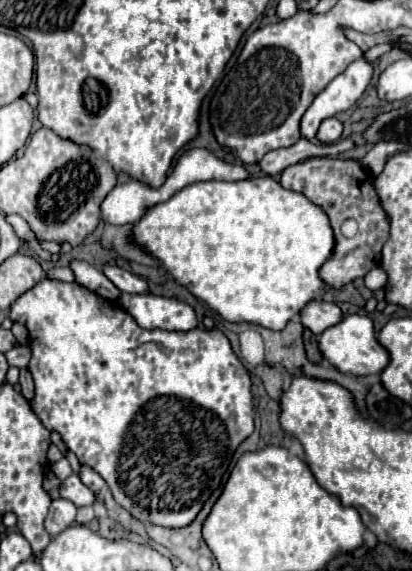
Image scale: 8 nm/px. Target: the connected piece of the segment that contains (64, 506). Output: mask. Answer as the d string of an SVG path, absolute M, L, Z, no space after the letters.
M57 498L51 502L49 506L49 514L45 518L45 528L51 536L57 536L59 532L63 532L67 526L71 526L75 522L75 514L77 514L77 506L69 500Z

